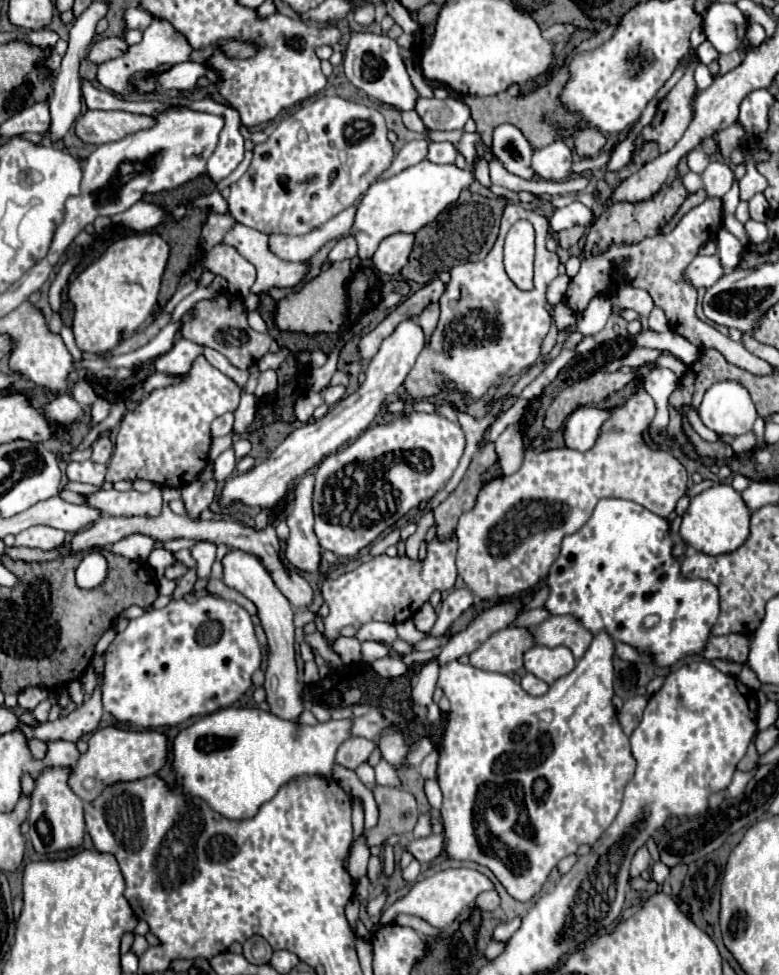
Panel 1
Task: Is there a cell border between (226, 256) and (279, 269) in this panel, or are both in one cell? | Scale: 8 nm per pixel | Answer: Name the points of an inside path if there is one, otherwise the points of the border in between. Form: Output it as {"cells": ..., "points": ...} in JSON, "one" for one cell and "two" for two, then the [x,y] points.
{"cells":"two","points":[[223,242],[229,246],[234,246],[235,250],[238,250],[238,253],[244,259],[250,261],[256,268],[257,279],[252,285],[251,291]]}

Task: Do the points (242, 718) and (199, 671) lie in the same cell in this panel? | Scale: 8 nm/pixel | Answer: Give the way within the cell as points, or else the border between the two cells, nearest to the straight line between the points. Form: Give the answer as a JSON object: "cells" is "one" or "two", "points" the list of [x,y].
{"cells":"two","points":[[184,726],[192,722],[194,719],[202,718],[203,716],[210,715],[211,712],[216,712],[217,710],[232,706]]}

